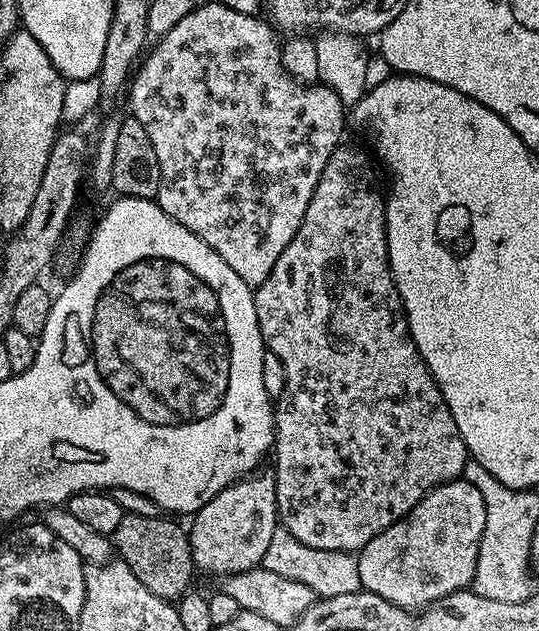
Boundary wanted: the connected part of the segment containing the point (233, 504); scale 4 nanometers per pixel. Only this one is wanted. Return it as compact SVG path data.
M253 472L247 478L230 484L214 500L210 500L202 509L191 515L192 526L187 527L188 543L192 553L192 565L204 574L220 574L227 576L253 570L261 565L266 556L266 548L270 545L270 536L274 536L278 525L276 513L276 475L268 472Z

